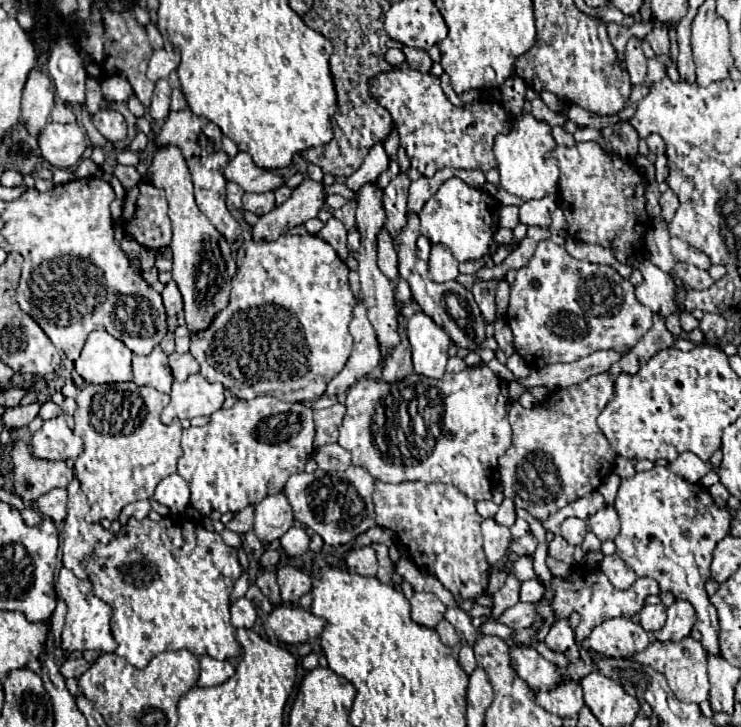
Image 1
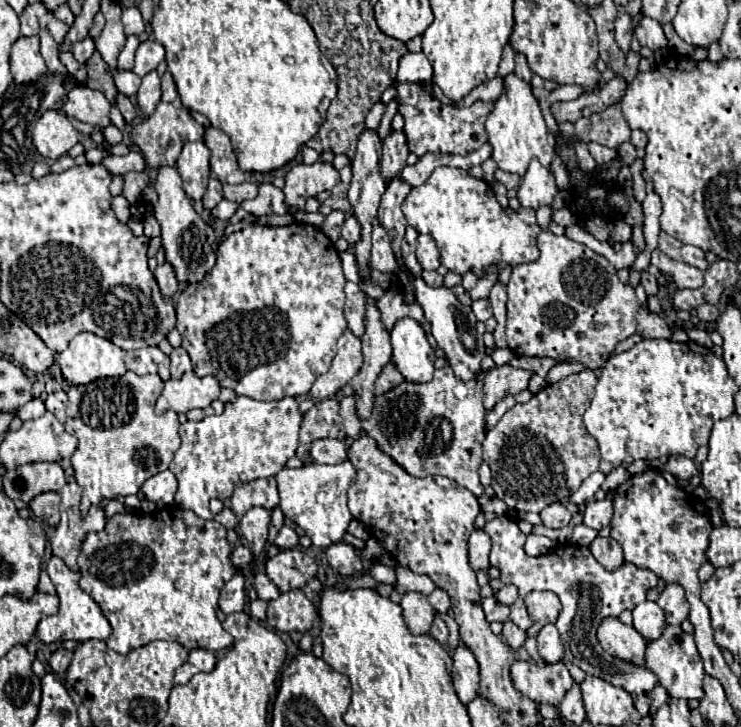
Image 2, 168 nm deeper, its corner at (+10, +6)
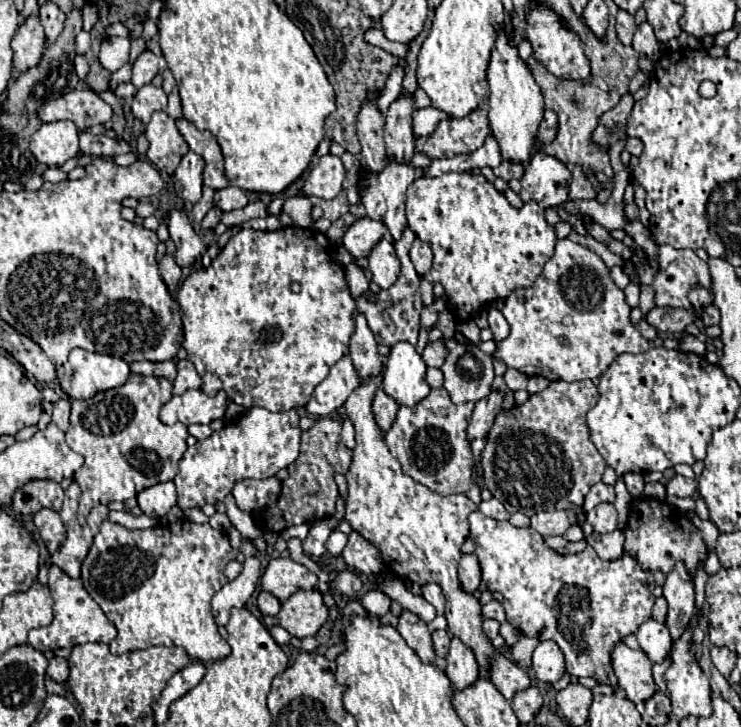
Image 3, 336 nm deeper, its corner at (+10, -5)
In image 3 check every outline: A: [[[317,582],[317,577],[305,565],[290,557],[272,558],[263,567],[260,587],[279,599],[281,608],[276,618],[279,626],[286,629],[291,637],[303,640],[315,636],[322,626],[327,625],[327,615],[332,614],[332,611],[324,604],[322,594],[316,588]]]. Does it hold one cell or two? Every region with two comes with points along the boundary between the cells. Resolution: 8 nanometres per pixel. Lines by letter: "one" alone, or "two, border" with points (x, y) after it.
A: two, border (316, 588), (296, 590), (281, 603)

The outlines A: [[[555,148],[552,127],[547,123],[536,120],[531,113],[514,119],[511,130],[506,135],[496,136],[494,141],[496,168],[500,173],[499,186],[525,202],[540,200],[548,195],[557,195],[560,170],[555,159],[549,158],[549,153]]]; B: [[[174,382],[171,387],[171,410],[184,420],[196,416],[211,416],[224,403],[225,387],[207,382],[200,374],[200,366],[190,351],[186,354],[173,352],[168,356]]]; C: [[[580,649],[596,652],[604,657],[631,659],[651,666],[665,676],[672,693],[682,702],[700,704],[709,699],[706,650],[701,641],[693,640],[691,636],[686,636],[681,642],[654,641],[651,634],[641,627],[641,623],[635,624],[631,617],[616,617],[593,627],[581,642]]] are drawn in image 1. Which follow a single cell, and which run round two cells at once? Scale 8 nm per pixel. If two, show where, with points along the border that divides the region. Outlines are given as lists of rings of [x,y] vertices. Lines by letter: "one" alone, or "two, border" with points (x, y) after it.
A: one
B: two, border (199, 373), (191, 373), (182, 381), (174, 381)
C: two, border (651, 638), (643, 649), (635, 651), (630, 658)

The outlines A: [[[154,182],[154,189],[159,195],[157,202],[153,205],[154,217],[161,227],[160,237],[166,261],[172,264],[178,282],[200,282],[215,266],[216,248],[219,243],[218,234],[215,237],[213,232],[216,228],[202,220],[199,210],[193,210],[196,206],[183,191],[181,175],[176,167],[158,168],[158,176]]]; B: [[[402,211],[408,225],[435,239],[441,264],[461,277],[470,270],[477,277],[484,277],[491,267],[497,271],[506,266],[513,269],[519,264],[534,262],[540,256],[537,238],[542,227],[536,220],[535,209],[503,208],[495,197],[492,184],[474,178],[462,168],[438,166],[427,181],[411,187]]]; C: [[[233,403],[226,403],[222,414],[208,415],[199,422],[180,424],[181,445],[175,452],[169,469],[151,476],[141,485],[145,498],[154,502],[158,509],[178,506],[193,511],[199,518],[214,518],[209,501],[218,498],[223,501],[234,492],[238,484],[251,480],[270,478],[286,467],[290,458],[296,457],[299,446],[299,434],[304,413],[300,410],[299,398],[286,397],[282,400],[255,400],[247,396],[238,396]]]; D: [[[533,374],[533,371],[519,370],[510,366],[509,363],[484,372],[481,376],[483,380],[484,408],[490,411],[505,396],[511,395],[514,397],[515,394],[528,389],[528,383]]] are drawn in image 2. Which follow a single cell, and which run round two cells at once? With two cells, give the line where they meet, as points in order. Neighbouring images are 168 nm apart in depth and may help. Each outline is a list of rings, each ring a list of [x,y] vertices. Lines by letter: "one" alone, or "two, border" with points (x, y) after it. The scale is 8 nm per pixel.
A: one
B: one
C: two, border (170, 469), (177, 481), (173, 497), (175, 505)
D: one

